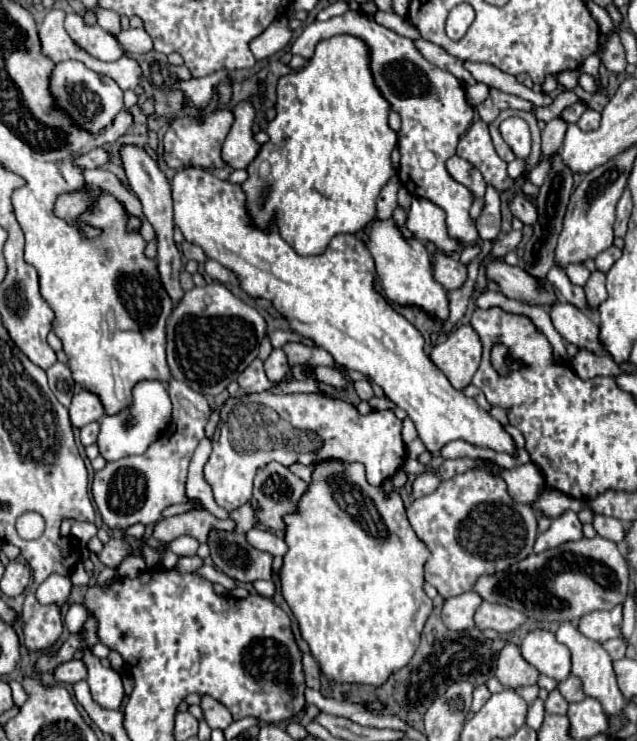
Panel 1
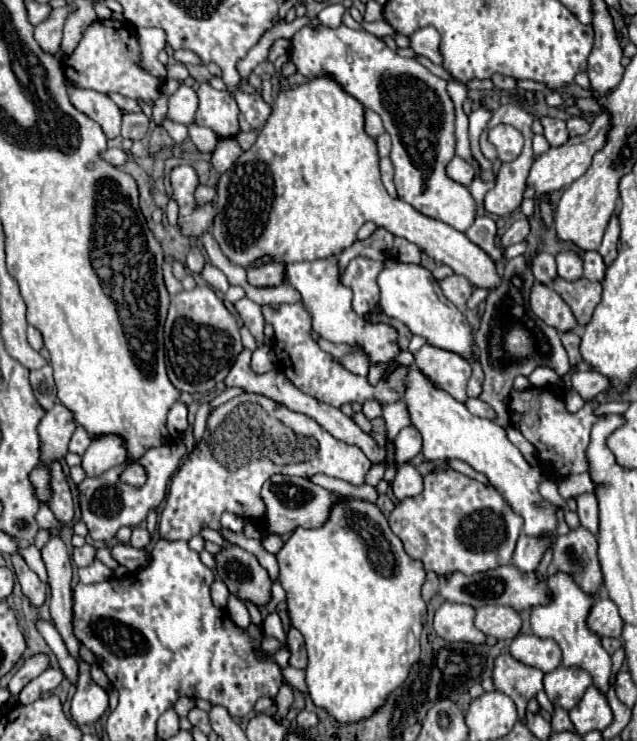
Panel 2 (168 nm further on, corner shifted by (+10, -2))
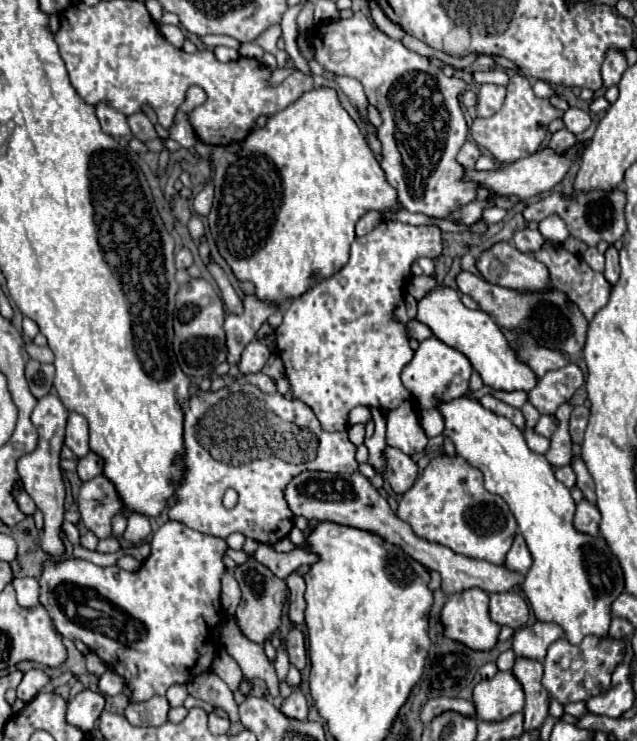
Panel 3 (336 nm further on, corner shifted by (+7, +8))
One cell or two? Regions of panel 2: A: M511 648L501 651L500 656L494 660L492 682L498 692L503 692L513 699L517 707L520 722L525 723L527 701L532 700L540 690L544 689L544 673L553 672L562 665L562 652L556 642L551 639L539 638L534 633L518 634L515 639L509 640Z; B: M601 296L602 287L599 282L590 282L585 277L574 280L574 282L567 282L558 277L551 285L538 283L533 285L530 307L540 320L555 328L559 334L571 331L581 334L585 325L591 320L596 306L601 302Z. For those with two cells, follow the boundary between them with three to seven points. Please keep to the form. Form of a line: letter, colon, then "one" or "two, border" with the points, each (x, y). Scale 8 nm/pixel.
A: two, border (508, 650), (516, 659), (544, 672)
B: two, border (550, 285), (572, 312), (577, 324), (576, 330)

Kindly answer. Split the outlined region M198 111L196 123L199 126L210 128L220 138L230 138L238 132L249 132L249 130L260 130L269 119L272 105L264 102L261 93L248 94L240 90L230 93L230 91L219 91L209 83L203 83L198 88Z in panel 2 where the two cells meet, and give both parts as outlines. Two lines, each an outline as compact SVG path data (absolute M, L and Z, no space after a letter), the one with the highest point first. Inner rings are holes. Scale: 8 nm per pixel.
M209 83L198 88L198 111L196 123L210 128L220 138L234 137L240 131L239 108L230 91L219 91Z
M240 90L233 92L237 107L239 108L238 124L240 132L249 130L260 130L269 119L272 105L264 102L261 93L248 94Z

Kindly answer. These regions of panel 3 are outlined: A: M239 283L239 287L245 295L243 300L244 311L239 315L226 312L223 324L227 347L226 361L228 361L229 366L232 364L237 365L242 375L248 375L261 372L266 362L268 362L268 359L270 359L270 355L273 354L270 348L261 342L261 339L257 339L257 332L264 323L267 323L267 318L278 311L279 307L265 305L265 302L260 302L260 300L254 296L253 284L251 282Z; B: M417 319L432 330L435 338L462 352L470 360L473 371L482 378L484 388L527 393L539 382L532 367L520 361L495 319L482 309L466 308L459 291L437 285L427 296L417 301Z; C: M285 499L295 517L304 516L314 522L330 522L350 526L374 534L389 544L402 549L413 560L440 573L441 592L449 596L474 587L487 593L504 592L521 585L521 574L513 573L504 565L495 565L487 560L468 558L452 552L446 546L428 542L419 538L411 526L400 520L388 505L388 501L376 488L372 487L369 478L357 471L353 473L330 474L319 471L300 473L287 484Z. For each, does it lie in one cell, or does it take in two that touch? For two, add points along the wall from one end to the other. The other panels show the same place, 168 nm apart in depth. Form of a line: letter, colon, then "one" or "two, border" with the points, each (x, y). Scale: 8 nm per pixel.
A: two, border (256, 339), (252, 339), (243, 348), (237, 365)
B: one
C: one

